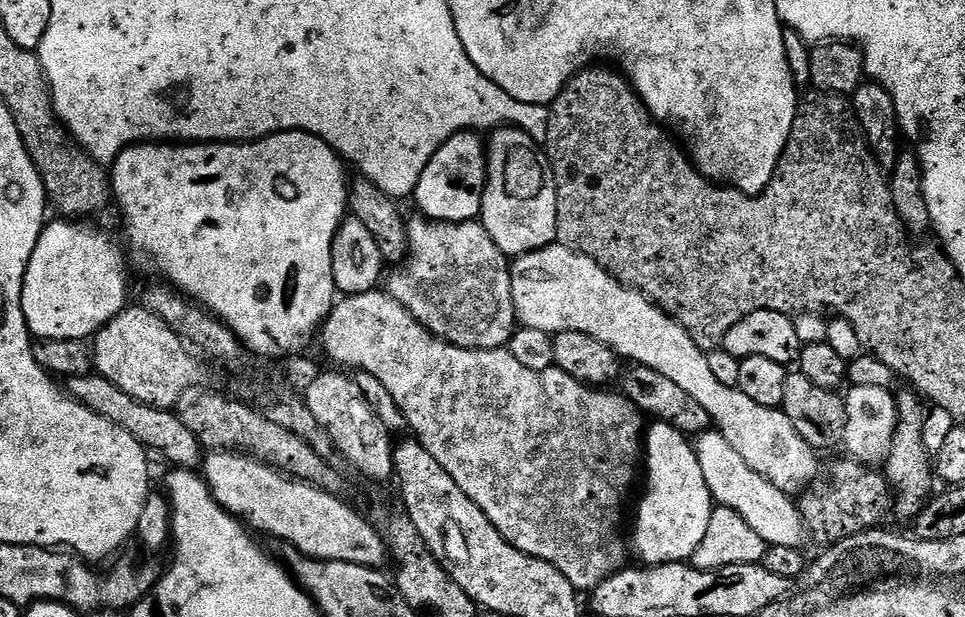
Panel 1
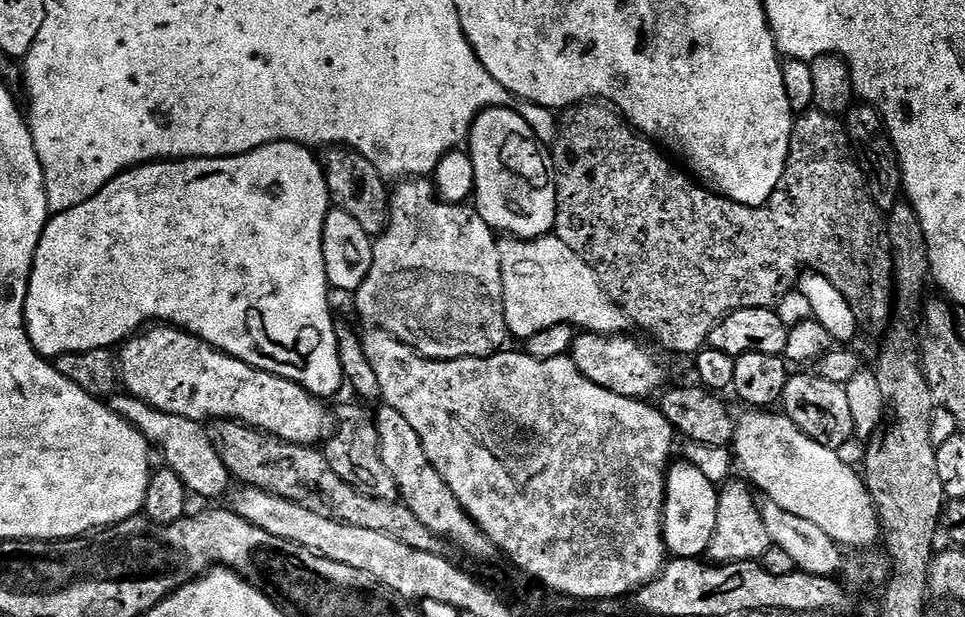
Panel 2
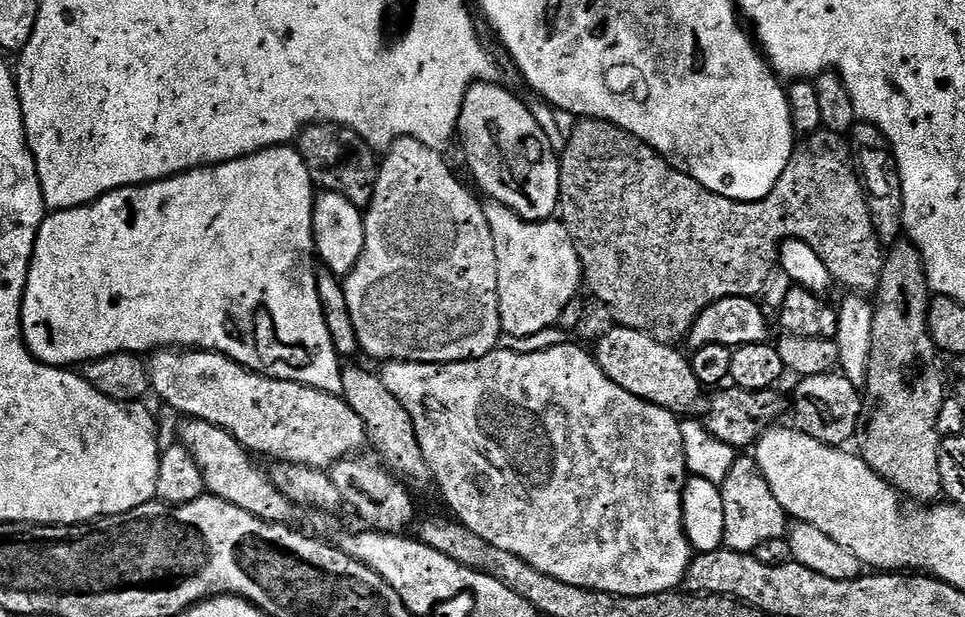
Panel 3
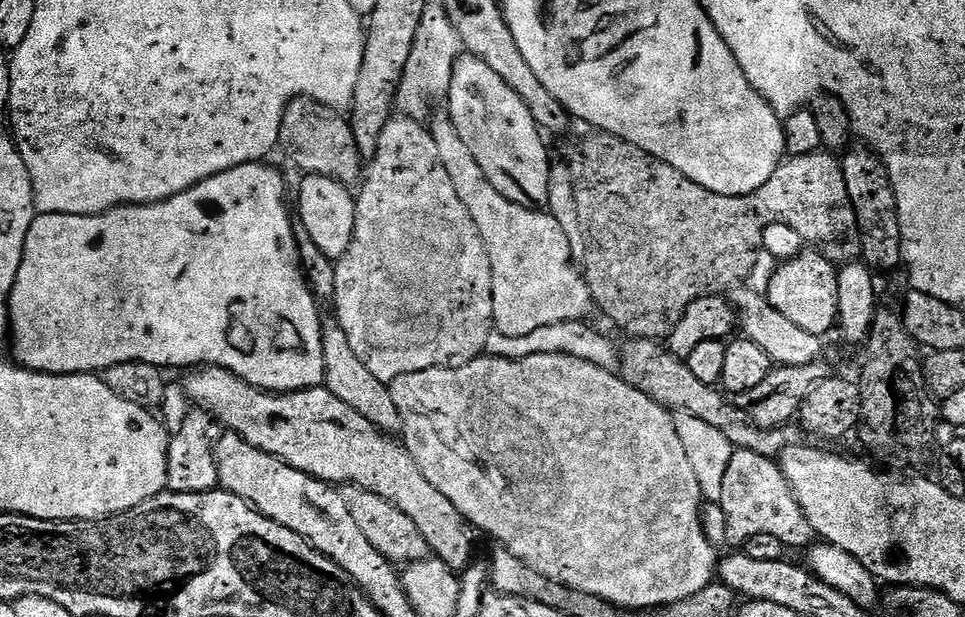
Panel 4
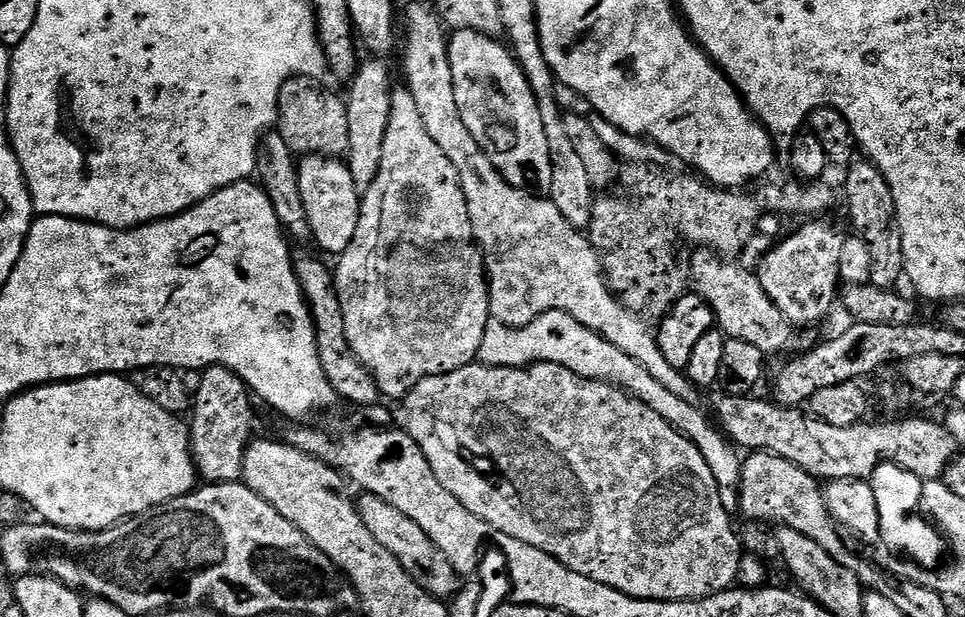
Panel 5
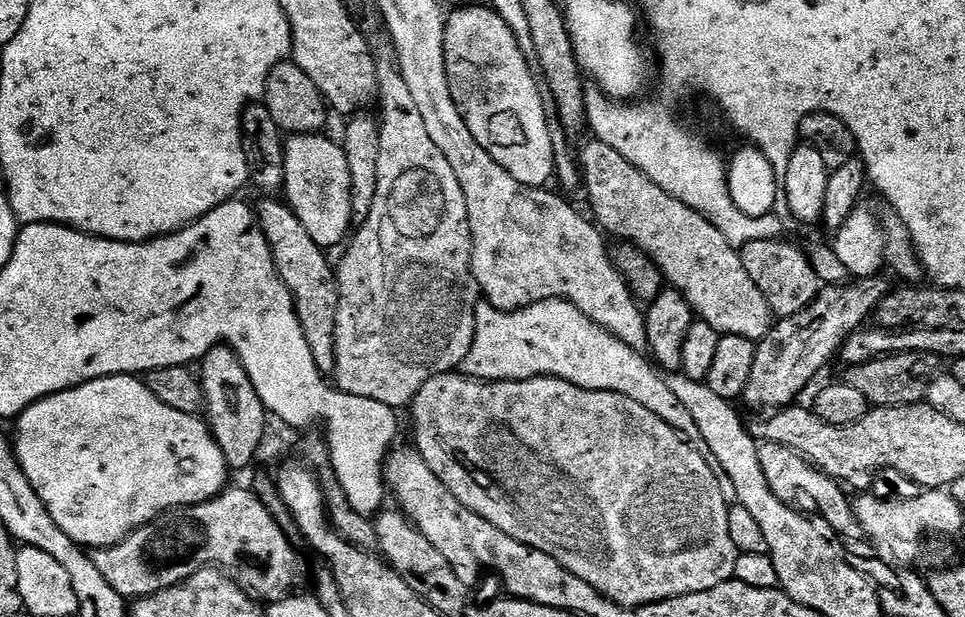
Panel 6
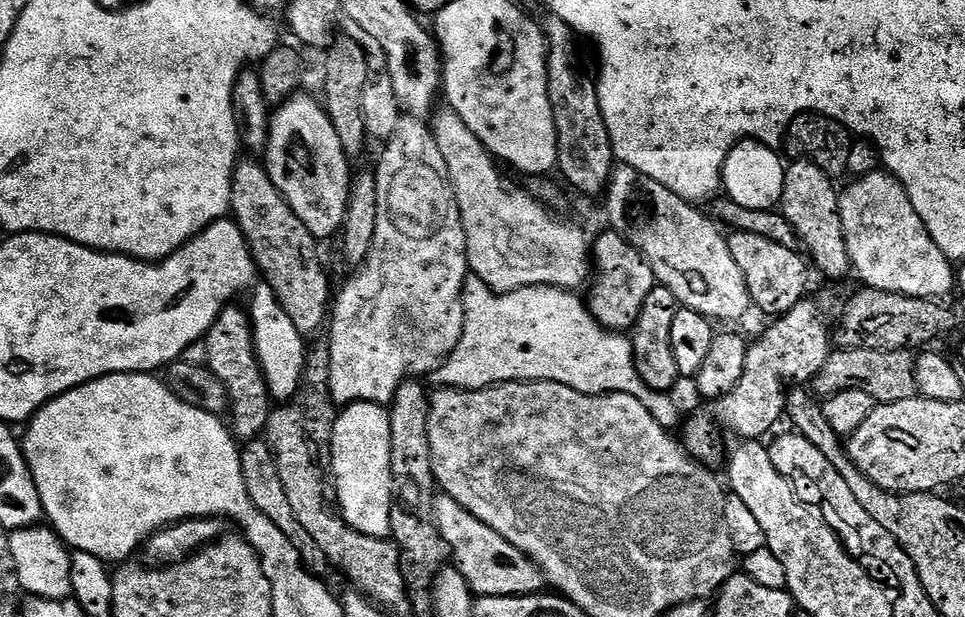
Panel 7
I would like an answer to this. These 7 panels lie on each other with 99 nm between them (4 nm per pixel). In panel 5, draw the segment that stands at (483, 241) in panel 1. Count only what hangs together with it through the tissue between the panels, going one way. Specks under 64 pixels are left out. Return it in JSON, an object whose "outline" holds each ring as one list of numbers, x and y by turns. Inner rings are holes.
{"outline":[[406,86,393,87,390,126,386,126,386,142,382,142,382,166,378,166,378,178,374,178,374,186,370,186,370,190,363,193,358,230,354,230,354,238,339,256,337,264,340,265,335,265,334,279,342,306,342,318,346,318,346,342,350,342,350,350,354,350,358,362,372,376,381,397,388,399,389,396,390,399,399,401,408,395,411,388,418,386,418,382,458,370,479,357,482,338,486,334,492,314,488,301,488,273,484,267,484,256,476,243,476,235,472,233,472,223,466,198,462,194,458,170,454,170,450,158,446,158,446,154,442,154,442,149,434,143,434,138,430,138,425,124,422,123,422,117,418,114,414,94,410,94]]}

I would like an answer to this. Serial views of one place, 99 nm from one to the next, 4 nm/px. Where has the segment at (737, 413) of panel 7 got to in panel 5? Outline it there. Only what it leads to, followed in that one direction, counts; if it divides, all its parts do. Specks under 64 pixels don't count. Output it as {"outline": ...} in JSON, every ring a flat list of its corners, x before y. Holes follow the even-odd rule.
{"outline":[[856,160,849,165,846,176,848,212,854,226,853,231,868,246,868,282,878,289,895,289,904,276,905,258,902,254,901,228,898,226,897,207,893,191,881,172,871,161]]}

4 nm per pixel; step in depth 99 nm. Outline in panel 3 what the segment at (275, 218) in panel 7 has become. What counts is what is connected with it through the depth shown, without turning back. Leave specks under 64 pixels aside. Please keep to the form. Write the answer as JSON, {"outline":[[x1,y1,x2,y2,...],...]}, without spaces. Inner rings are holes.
{"outline":[[356,364,350,365,349,368,347,365,342,371,342,395,350,410,354,410,358,418,362,418,364,428,368,431,370,448,377,452,375,455,397,477,403,478,409,485,433,483,432,472,426,466,426,458,422,458,422,446,418,446,414,422,410,414,406,414,402,402,398,402,398,398,394,398,394,394,386,390,386,382,382,382,379,374,375,371,367,372]]}

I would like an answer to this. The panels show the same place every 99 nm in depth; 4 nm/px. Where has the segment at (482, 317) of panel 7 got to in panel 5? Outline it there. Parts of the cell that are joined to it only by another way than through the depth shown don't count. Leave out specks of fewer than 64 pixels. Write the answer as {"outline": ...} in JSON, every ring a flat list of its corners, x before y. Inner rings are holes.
{"outline":[[550,310,546,314,534,318,534,322,521,328,511,328,495,322,489,323,486,334,482,338,478,360,479,363,489,364,495,368,527,368,529,364,557,364,558,366,566,366,566,370,578,374,584,380,598,380,602,384,612,384,616,388,624,389,635,400,641,400,646,406,650,406,650,410,654,410,654,414,662,414,662,418,666,418,666,422,670,422,670,426,674,426,674,430,678,430,690,443,698,446,702,458,706,458,706,466,710,466,720,487,722,506,726,506,729,514,735,513,740,507,740,466,742,463,742,456,736,445,720,431,709,417,708,421,699,412,699,407,696,404,682,402,682,398,677,398,672,391,666,390,666,386,662,386,662,382,658,382,658,378,651,376,640,365,639,359,635,355,632,357,630,353,631,351,606,342,606,338,602,338,594,330,582,326,582,322,578,322,578,318,570,318,570,314,558,310]]}

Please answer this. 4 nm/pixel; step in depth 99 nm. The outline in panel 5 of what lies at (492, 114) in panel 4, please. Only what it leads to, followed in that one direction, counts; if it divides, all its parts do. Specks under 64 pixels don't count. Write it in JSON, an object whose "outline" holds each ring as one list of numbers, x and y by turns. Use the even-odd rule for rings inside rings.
{"outline":[[474,30,451,33,448,61,450,74,454,74,454,102,458,102,458,114,462,114,466,130,474,134,474,142,478,142,510,186,523,192,548,194,552,190,552,167,546,130,542,130,542,114,520,63,500,42]]}

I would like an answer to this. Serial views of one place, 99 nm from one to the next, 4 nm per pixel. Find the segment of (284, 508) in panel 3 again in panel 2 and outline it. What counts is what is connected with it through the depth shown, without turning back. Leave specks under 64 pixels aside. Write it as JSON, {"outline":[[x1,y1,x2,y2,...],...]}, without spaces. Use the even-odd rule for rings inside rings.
{"outline":[[117,394,111,397,110,407,119,416,132,421,149,442,155,447,157,444,164,451,164,456,168,459,167,467,180,473,189,493,196,495,197,492,200,496,220,496,224,491,225,493,229,491,230,473,223,460,223,454,217,441,212,436,208,437,208,432,204,429,207,427,201,421,152,408,147,400,140,400,131,394]]}

